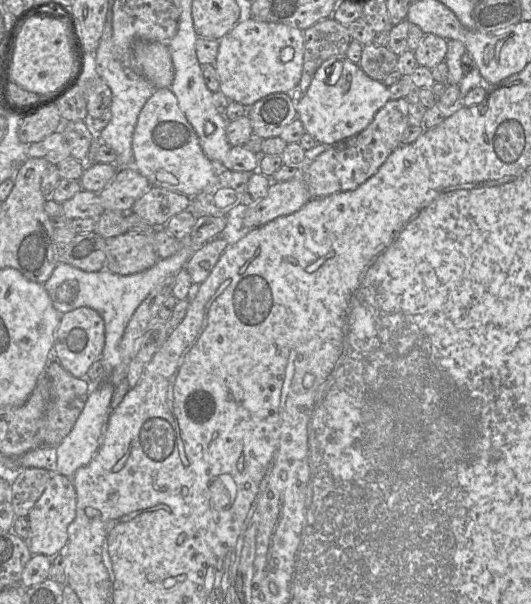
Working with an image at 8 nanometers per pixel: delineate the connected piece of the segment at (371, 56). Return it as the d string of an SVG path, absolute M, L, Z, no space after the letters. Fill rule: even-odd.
M371 42L364 45L359 66L371 78L383 81L397 68L397 62L398 56L388 46Z

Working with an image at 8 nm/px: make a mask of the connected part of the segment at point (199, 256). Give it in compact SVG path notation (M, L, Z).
M217 236L191 256L184 269L189 273L195 286L209 277L229 244L224 236Z

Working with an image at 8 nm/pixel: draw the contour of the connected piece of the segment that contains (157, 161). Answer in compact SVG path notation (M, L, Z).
M158 88L143 106L133 134L133 166L152 186L195 197L212 182L220 166L203 152L199 137L170 88Z

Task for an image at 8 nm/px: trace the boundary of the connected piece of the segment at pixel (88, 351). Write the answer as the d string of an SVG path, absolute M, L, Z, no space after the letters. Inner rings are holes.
M81 306L61 315L55 331L53 358L76 378L86 378L91 365L101 359L105 345L105 324L102 316L94 309Z

